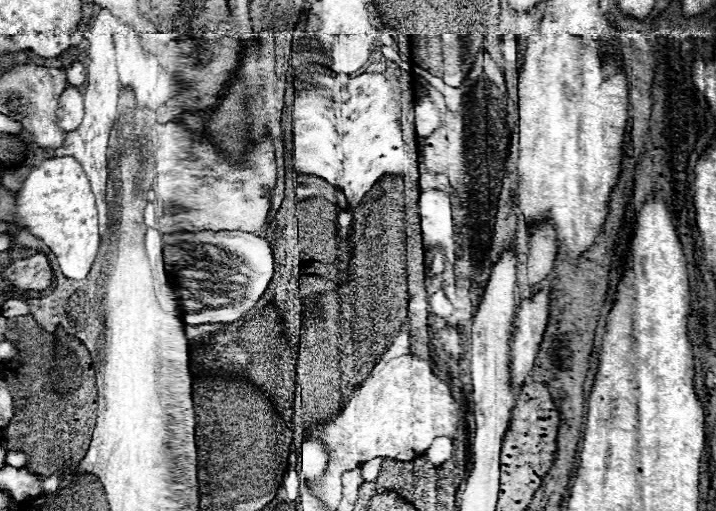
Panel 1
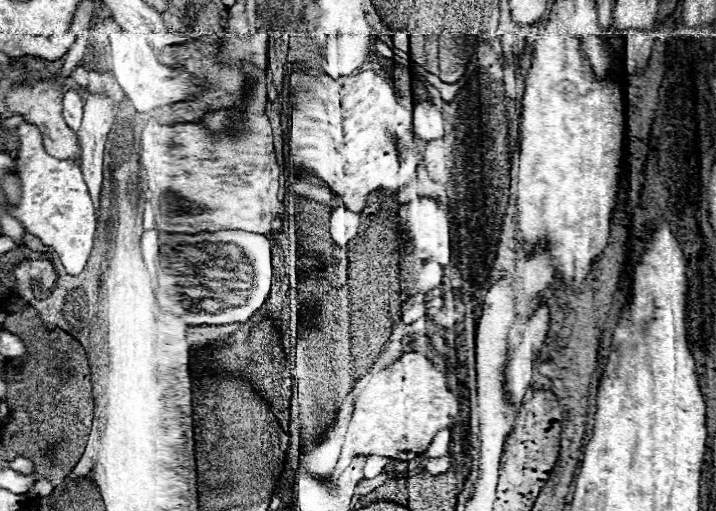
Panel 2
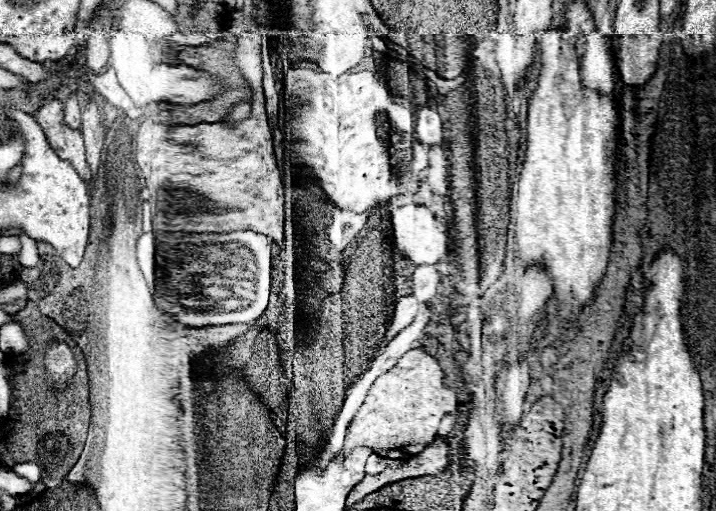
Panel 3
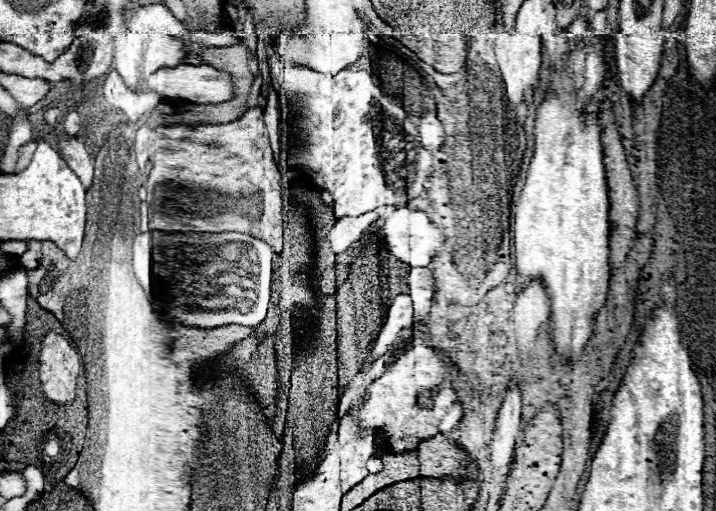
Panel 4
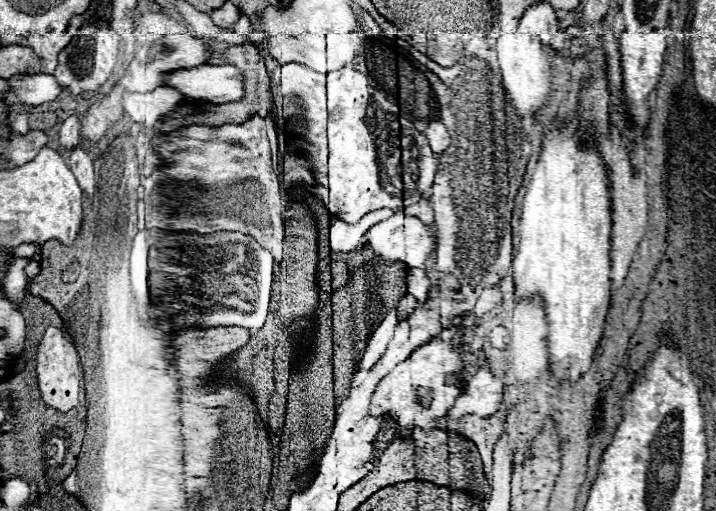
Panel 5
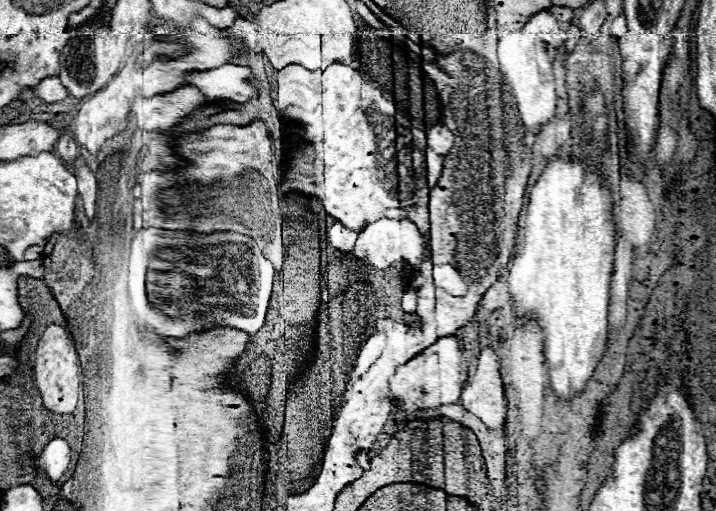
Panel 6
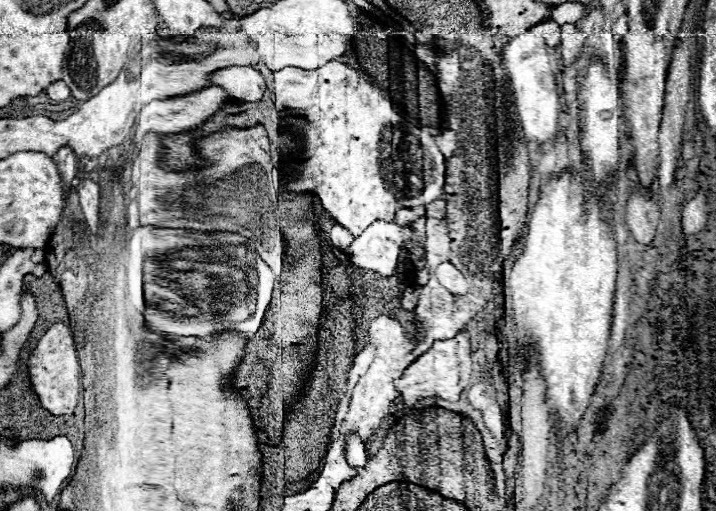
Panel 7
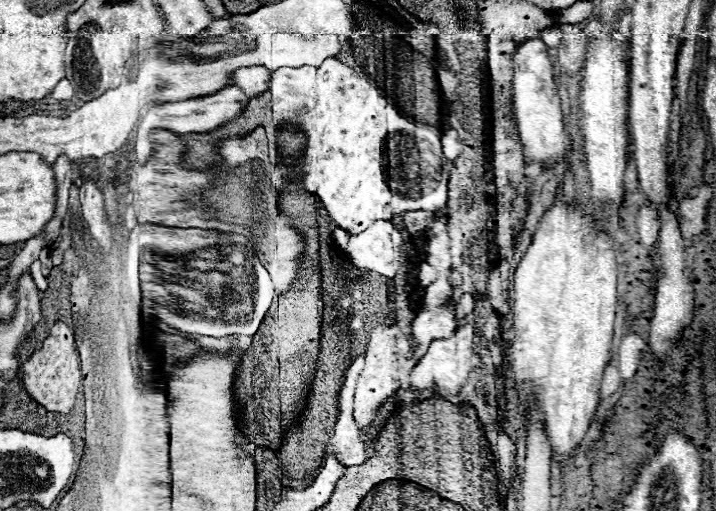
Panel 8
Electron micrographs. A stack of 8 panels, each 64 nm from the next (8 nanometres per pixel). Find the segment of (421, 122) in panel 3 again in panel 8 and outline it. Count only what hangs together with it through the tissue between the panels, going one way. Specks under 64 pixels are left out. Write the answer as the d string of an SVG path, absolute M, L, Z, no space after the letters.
M444 130L440 142L442 142L444 156L446 156L448 160L456 160L456 158L460 156L460 152L462 152L462 140L458 138L456 130Z

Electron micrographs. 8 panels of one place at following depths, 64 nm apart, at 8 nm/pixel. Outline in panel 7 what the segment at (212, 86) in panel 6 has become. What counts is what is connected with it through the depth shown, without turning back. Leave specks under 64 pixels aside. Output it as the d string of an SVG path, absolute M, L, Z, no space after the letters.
M228 66L216 70L208 78L210 86L218 86L240 102L258 102L266 90L262 74L250 66Z

